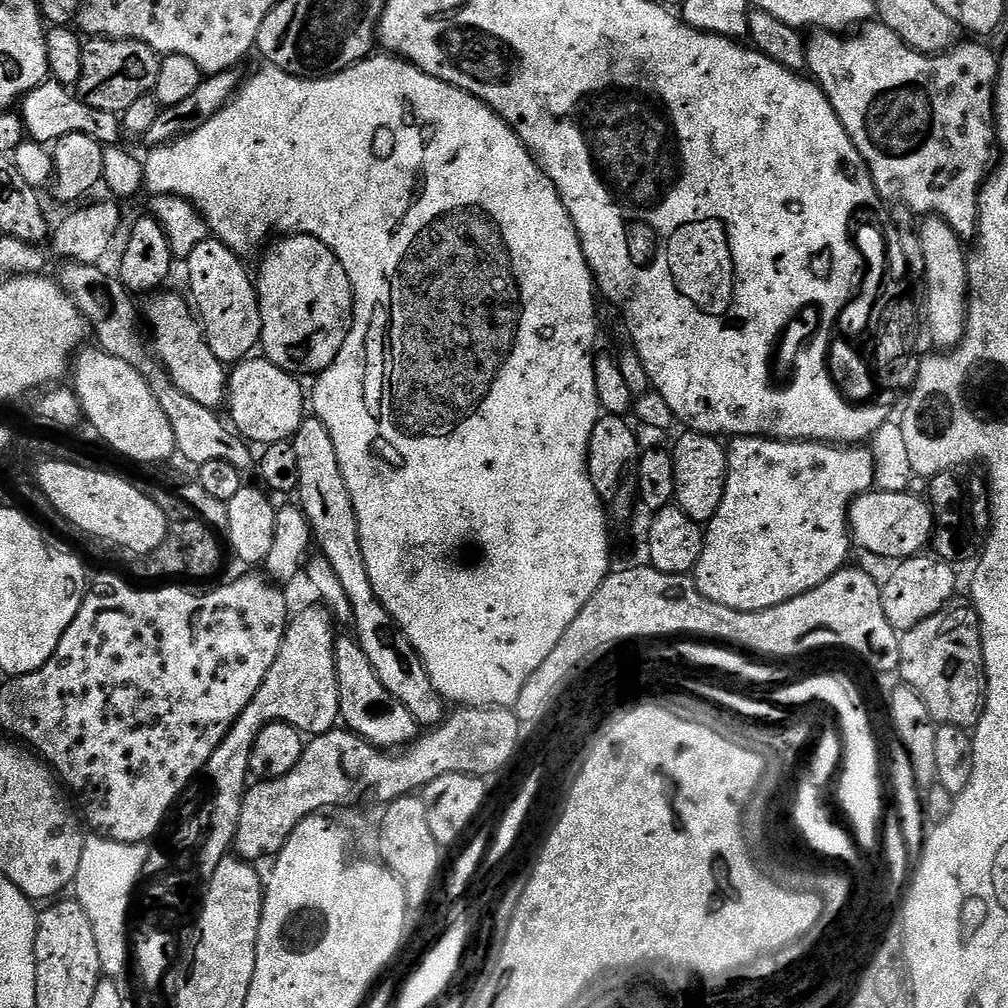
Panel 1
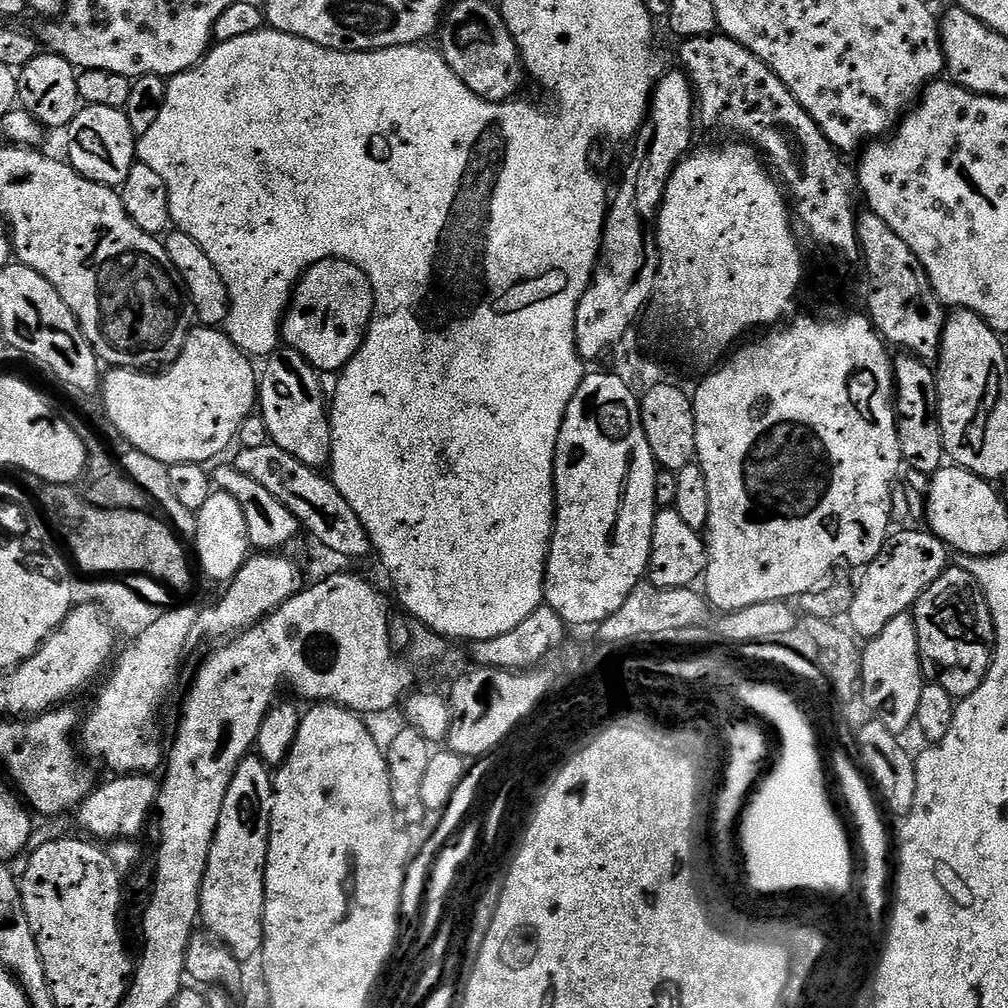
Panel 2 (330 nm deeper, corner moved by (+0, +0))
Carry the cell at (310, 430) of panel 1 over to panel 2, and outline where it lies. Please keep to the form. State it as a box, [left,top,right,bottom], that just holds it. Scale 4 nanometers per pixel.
[258,346,332,469]

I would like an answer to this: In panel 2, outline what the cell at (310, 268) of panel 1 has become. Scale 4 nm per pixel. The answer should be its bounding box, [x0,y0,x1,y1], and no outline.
[282,260,376,374]

